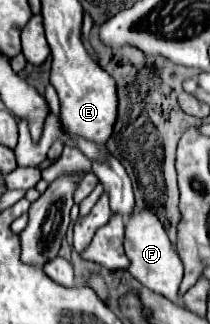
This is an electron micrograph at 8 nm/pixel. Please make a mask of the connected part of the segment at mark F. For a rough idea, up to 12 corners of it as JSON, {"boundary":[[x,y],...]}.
{"boundary":[[152,211],[126,221],[128,271],[182,303],[182,261]]}

